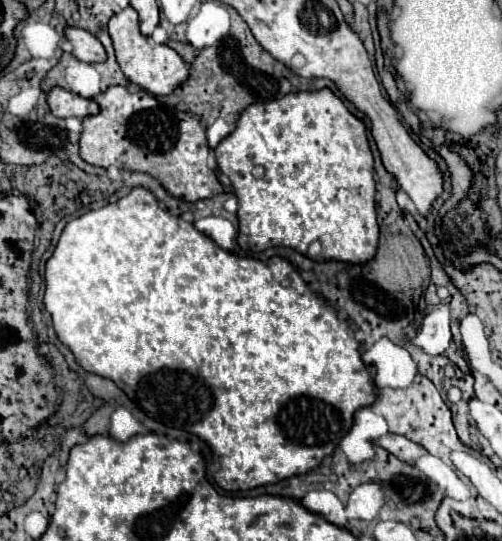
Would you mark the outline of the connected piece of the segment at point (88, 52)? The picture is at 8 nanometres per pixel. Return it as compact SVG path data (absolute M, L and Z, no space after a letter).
M66 27L64 35L74 45L72 55L76 59L80 59L84 63L104 63L106 61L106 51L104 51L102 43L88 31L78 29L78 27Z

